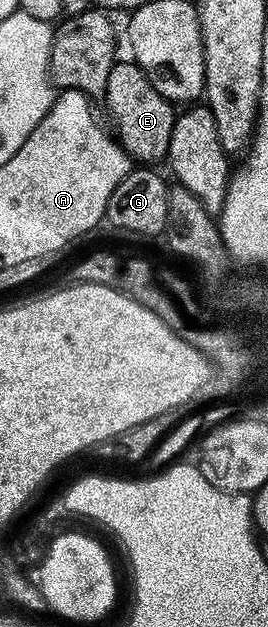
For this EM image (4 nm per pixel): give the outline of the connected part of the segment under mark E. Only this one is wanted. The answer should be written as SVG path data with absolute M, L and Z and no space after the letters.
M133 60L115 61L112 72L108 72L108 92L104 102L114 117L116 137L131 159L138 164L158 164L170 153L172 128L176 117L175 103L168 101L152 84L150 77Z

